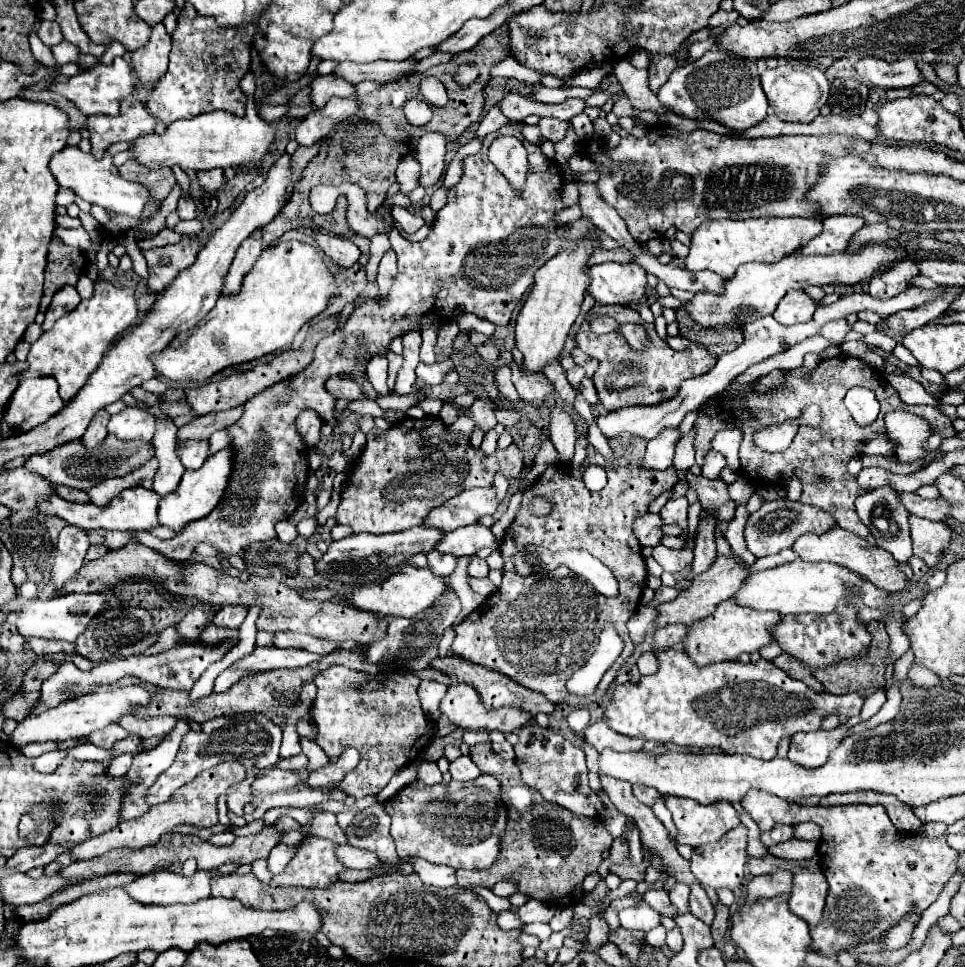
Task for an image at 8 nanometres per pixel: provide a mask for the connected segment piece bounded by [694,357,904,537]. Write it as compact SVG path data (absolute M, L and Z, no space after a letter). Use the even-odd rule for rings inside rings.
M834 357L834 359L822 361L810 373L810 381L804 381L804 373L806 373L804 367L798 367L798 369L792 369L792 371L772 371L772 387L770 387L768 393L760 393L760 385L758 383L754 383L754 385L740 385L740 387L730 389L730 393L728 393L730 397L734 397L742 389L746 391L746 397L744 399L732 399L732 401L724 399L722 401L722 409L724 407L732 407L734 409L734 405L748 405L748 403L752 403L752 409L750 409L752 415L748 415L744 409L736 409L732 413L732 421L730 423L724 423L720 417L700 415L698 421L696 421L698 435L696 435L696 441L694 441L696 463L704 465L704 455L706 455L706 451L712 449L710 441L716 435L716 431L726 429L726 427L740 427L744 431L744 439L742 439L742 445L740 445L740 463L742 463L742 469L750 475L752 481L756 481L758 485L776 485L776 483L784 483L790 477L800 477L802 485L804 485L804 491L802 491L802 501L804 503L822 507L824 511L828 511L836 519L836 523L842 529L848 529L848 531L856 533L858 537L866 537L868 535L868 527L858 519L856 509L854 509L856 497L860 493L866 493L866 489L862 489L856 483L856 477L850 475L850 479L848 479L846 463L850 459L862 455L864 443L868 443L868 441L876 439L880 433L884 433L884 415L890 413L892 409L900 409L904 403L900 401L896 389L884 377L880 377L878 371L870 369L868 365L864 365L856 357L852 357L852 359L850 357L846 357L846 359L844 357ZM854 385L872 389L876 393L876 399L878 399L882 409L880 409L880 415L878 415L872 425L866 425L866 427L858 425L850 417L848 409L842 403L846 391L850 387L854 387ZM810 403L816 403L820 407L822 421L820 421L818 427L800 425L800 431L796 433L796 437L790 443L788 451L768 453L768 451L762 451L760 447L754 445L754 441L752 441L754 431L758 431L762 427L768 427L772 423L786 421L786 419L798 419L802 409L806 409Z

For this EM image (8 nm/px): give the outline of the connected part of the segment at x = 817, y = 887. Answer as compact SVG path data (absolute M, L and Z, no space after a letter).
M798 869L794 875L794 887L788 905L792 913L796 913L810 927L814 927L820 923L826 895L828 895L828 883L820 869L818 871Z

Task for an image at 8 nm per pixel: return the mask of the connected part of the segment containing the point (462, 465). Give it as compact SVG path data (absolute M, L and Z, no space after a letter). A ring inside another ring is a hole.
M432 415L422 419L406 417L386 431L368 431L368 443L362 455L354 461L354 469L348 473L336 521L350 525L354 533L384 535L404 531L422 525L434 507L456 497L456 493L472 487L492 487L496 473L502 473L506 479L516 479L524 469L524 455L516 443L508 449L496 449L492 455L474 449L466 437L458 439L456 449L450 449L446 443L422 447L422 439L432 437L432 433L446 433L444 423ZM434 451L442 453L440 461L428 459Z

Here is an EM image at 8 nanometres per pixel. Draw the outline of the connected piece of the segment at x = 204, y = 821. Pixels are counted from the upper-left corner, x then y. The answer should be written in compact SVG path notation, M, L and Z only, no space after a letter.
M224 761L212 769L196 775L188 785L182 785L180 789L176 789L176 793L172 793L166 803L150 807L148 813L142 817L120 821L120 825L116 825L116 829L102 833L100 837L82 841L80 845L76 845L72 849L72 853L76 859L92 859L92 857L100 857L112 849L124 849L124 847L142 849L142 847L154 845L160 839L160 835L172 833L172 829L180 823L188 823L188 825L196 825L196 827L212 827L218 823L218 807L216 807L218 797L224 795L230 785L242 781L244 777L246 777L246 771L240 761Z

